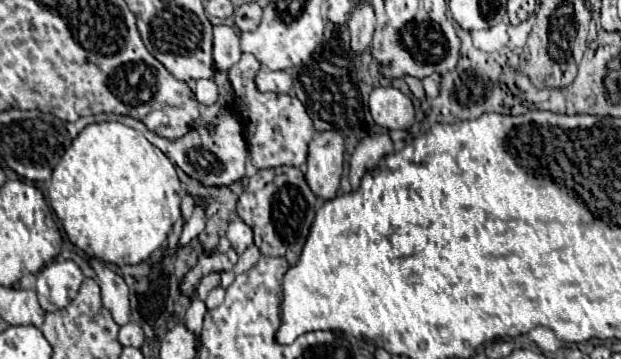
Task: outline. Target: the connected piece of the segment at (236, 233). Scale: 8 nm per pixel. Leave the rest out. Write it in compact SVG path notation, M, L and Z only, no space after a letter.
M236 219L230 223L228 231L226 231L226 237L230 239L230 245L236 249L236 253L240 255L250 243L252 243L252 229L242 221L242 219Z

